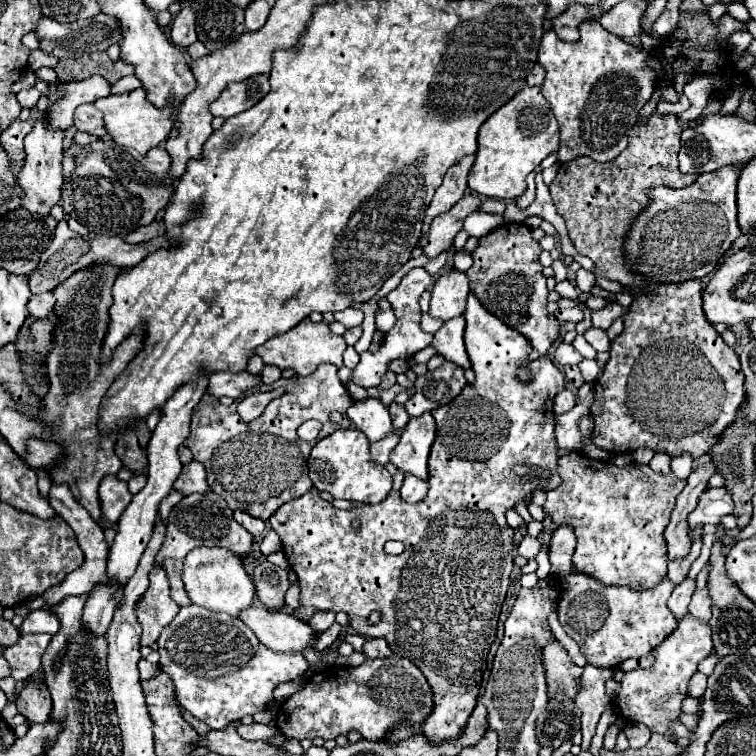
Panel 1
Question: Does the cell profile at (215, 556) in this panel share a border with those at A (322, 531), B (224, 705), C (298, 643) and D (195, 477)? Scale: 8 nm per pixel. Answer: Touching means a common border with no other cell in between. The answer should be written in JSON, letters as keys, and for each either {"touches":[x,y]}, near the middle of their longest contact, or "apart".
{"A":"apart","B":{"touches":[214,611]},"C":{"touches":[246,608]},"D":"apart"}

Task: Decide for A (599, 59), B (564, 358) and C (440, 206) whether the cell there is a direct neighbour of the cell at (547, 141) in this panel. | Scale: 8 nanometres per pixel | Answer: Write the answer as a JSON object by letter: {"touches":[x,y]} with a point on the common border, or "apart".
{"A":{"touches":[554,115]},"B":"apart","C":{"touches":[470,170]}}

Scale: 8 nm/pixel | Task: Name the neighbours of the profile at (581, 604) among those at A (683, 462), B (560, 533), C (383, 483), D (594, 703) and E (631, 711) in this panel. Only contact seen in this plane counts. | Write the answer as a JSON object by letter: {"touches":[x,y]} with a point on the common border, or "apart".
{"A":"apart","B":{"touches":[566,575]},"C":"apart","D":{"touches":[599,666]},"E":{"touches":[665,639]}}

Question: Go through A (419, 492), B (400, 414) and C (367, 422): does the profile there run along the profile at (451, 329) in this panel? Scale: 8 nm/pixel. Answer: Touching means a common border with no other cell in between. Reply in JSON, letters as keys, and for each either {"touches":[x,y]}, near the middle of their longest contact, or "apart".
{"A":"apart","B":"apart","C":"apart"}

